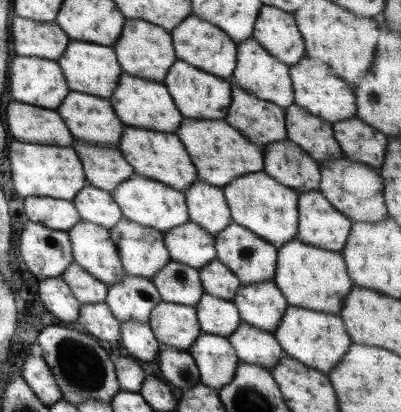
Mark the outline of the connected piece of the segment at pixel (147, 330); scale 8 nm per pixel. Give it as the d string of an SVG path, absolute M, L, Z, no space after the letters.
M122 322L118 342L128 350L130 356L136 356L136 360L153 362L157 358L159 343L153 335L149 323L146 322Z

